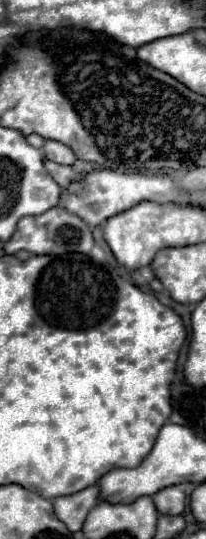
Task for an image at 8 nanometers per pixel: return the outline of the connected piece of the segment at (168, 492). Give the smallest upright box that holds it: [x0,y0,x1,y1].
[153,487,185,515]

